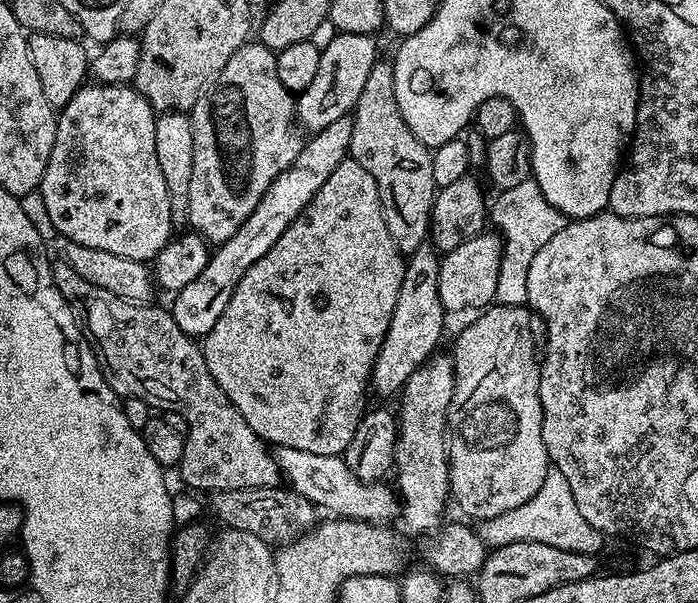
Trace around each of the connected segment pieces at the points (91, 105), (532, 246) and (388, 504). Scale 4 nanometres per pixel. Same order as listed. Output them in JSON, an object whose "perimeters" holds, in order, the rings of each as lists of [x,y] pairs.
{"perimeters":[[[[85,83],[68,105],[59,109],[54,150],[50,150],[50,162],[38,191],[45,199],[57,233],[65,236],[65,241],[122,254],[122,258],[152,262],[173,239],[170,194],[154,151],[156,118],[157,113],[144,95],[135,86],[126,84]]],[[[531,179],[514,186],[506,196],[507,199],[516,201],[509,206],[508,212],[500,212],[496,216],[495,227],[502,237],[504,257],[500,263],[495,303],[506,307],[518,307],[528,304],[526,274],[530,274],[530,262],[534,262],[534,254],[538,254],[538,250],[542,250],[542,246],[546,246],[546,242],[550,242],[554,234],[558,234],[566,220],[557,208],[545,205],[540,188]]],[[[277,447],[274,455],[281,475],[292,491],[302,494],[317,509],[329,508],[332,511],[329,513],[337,517],[361,522],[392,522],[388,520],[396,520],[401,515],[402,504],[397,493],[388,489],[387,483],[359,480],[343,455],[310,454],[306,450],[282,447]]]]}

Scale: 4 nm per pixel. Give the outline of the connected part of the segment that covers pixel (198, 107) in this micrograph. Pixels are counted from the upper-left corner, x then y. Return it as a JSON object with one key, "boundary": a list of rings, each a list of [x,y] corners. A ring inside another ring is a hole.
{"boundary":[[[259,42],[243,44],[190,109],[194,126],[194,175],[190,177],[188,224],[209,245],[219,246],[254,214],[282,172],[298,158],[301,129],[294,126],[293,93],[278,82],[276,52]]]}

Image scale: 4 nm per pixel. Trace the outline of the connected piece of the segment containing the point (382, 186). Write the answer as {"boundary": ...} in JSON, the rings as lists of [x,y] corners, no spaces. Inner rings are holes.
{"boundary":[[[377,62],[370,70],[370,78],[366,78],[366,86],[362,94],[358,94],[358,102],[350,113],[352,117],[352,133],[348,151],[351,159],[366,170],[374,178],[378,186],[378,194],[382,202],[382,210],[386,218],[386,230],[390,230],[390,238],[394,238],[394,246],[401,254],[417,252],[425,247],[432,226],[432,204],[436,201],[438,191],[434,182],[434,166],[432,152],[406,126],[406,118],[402,118],[402,110],[398,110],[398,98],[394,98],[394,74],[388,62]]]}

